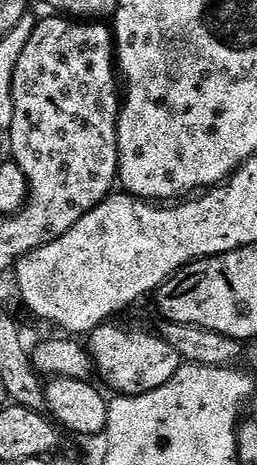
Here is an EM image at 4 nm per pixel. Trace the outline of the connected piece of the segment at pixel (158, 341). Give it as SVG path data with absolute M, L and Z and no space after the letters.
M107 323L88 334L88 350L94 361L97 376L102 376L103 386L111 385L118 395L137 395L156 391L156 387L164 387L172 375L184 364L180 355L172 351L172 347L162 336L141 333L138 329L121 329L118 323Z

